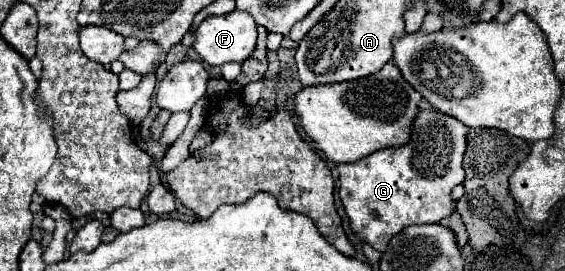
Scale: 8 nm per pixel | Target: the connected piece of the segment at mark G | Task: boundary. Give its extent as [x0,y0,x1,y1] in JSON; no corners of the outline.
[337,110,469,252]

